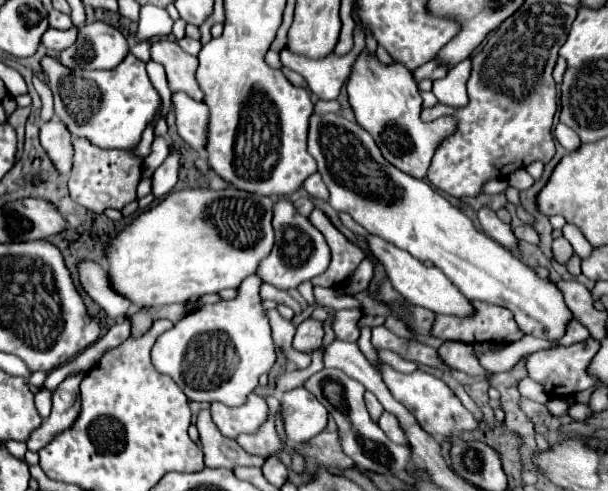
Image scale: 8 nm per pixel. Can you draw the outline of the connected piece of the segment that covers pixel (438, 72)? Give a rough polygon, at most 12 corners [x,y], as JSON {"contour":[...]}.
{"contour":[[427,62],[413,70],[417,82],[439,80],[447,74],[441,62]]}

